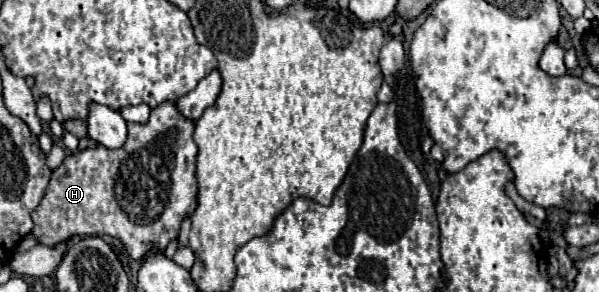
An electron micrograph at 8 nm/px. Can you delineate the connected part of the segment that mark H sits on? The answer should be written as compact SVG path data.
M162 103L152 109L146 125L128 123L128 139L120 149L106 149L96 145L94 149L86 149L82 153L72 153L64 159L64 163L52 171L50 185L40 201L40 205L32 211L34 229L30 235L38 241L38 245L56 247L58 243L72 241L76 235L110 235L122 241L126 253L140 261L144 259L152 247L164 251L170 241L178 237L180 223L196 211L198 205L198 181L196 181L196 155L198 147L192 141L194 123L184 119L174 103Z

